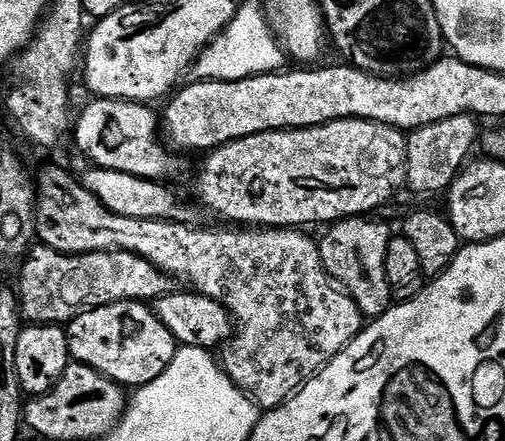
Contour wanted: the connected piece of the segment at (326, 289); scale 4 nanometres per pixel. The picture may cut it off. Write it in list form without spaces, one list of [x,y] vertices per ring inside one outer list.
[[[47,166],[44,168],[40,174],[37,174],[37,201],[36,201],[36,208],[35,208],[35,230],[38,241],[47,247],[53,248],[55,251],[61,251],[62,254],[92,254],[93,252],[105,252],[106,250],[128,250],[129,252],[133,252],[137,256],[141,256],[145,260],[149,260],[153,263],[153,265],[162,270],[164,274],[178,280],[180,283],[183,282],[191,282],[190,289],[197,294],[204,294],[205,296],[209,296],[213,300],[217,300],[220,302],[224,308],[231,314],[232,319],[235,323],[235,333],[231,335],[230,342],[227,343],[226,346],[222,347],[221,350],[221,365],[223,371],[225,371],[228,376],[231,377],[233,380],[233,384],[237,384],[237,388],[241,388],[246,394],[250,394],[252,398],[255,399],[256,406],[262,408],[264,411],[275,410],[281,404],[285,404],[293,395],[297,393],[299,389],[303,387],[305,383],[307,383],[310,378],[314,374],[318,374],[320,370],[324,370],[329,363],[331,363],[337,355],[340,354],[342,350],[345,349],[352,340],[356,338],[356,336],[363,331],[363,327],[365,325],[365,319],[363,313],[359,311],[357,308],[357,304],[352,298],[349,297],[346,290],[343,289],[342,286],[338,285],[334,278],[329,276],[329,272],[325,268],[325,264],[323,263],[323,257],[321,256],[321,252],[319,251],[319,244],[318,241],[313,237],[310,238],[310,233],[304,232],[302,229],[299,228],[227,228],[231,230],[194,230],[196,227],[194,225],[185,223],[185,222],[158,222],[157,220],[153,220],[150,218],[149,220],[133,220],[132,217],[123,217],[117,216],[116,213],[109,212],[104,205],[101,204],[99,200],[91,192],[89,192],[82,184],[82,181],[78,177],[75,178],[73,175],[70,174],[69,171],[66,170],[63,166]]]

